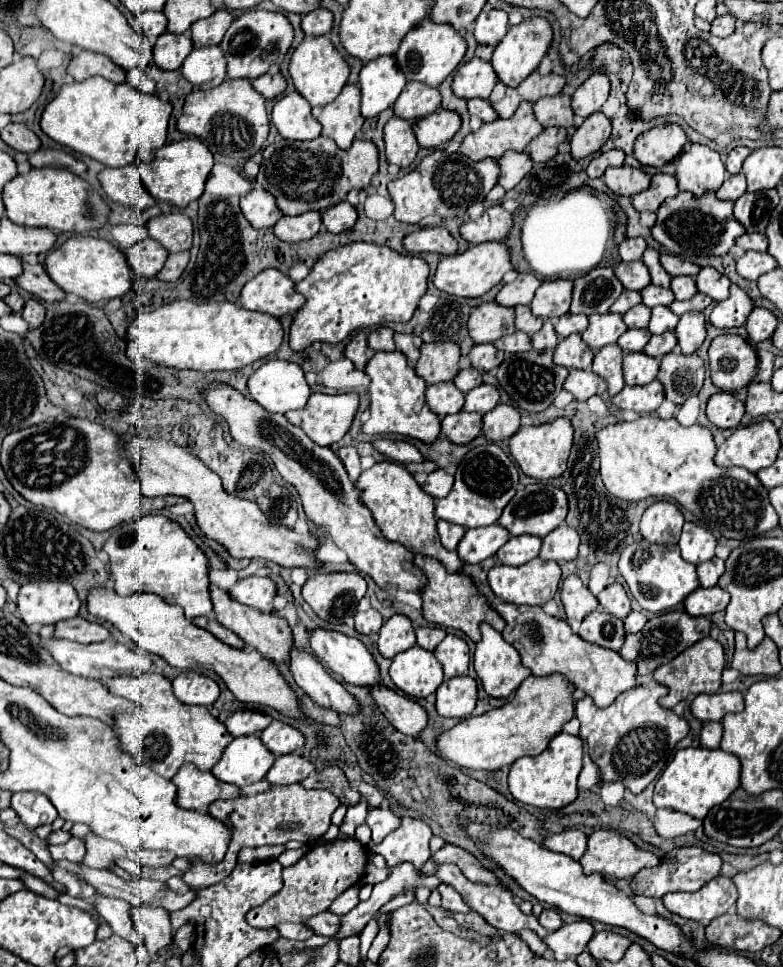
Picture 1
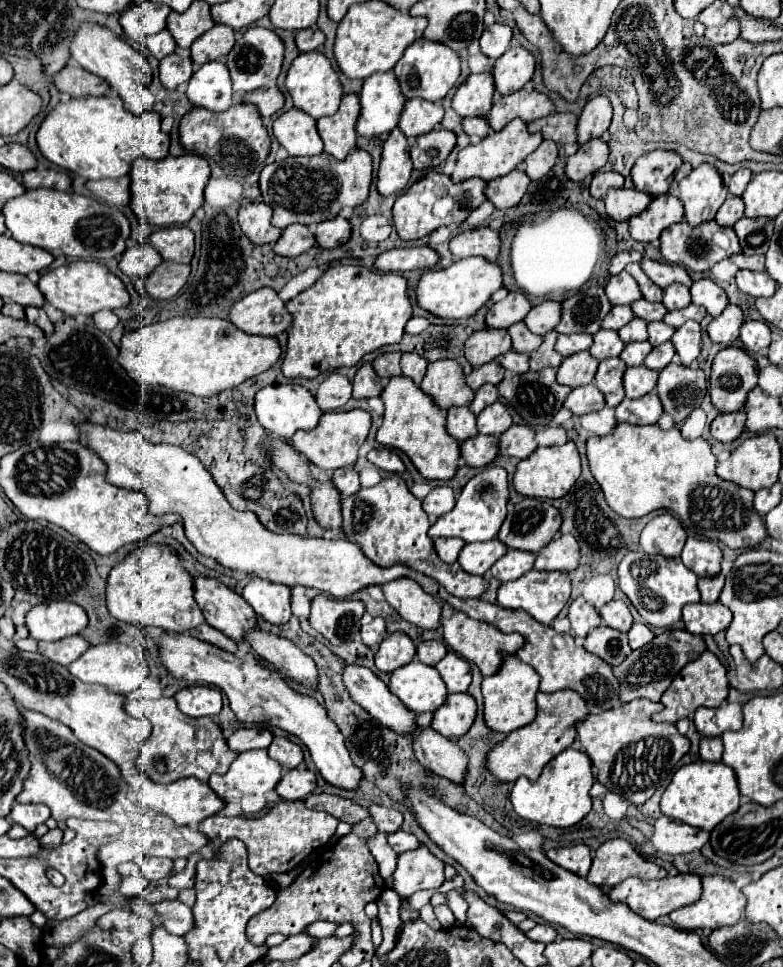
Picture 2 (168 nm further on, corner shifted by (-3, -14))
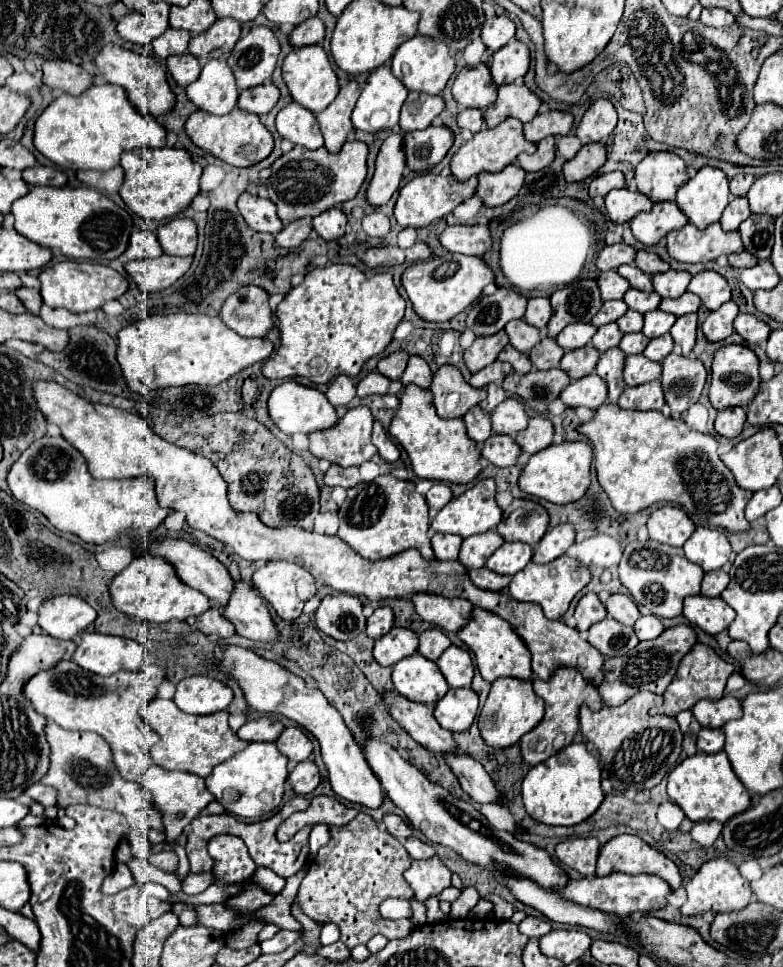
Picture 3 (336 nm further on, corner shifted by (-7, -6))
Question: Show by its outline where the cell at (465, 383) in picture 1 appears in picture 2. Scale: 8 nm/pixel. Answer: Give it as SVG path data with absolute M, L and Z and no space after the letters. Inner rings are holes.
M482 386L478 392L476 392L476 398L472 400L472 404L468 406L474 414L480 414L486 406L494 404L498 400L498 390L496 386Z

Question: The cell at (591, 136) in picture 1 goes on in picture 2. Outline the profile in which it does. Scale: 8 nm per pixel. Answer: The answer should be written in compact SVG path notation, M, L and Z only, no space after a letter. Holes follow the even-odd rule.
M596 138L580 146L578 152L568 158L564 172L572 182L582 182L586 176L596 174L606 164L606 160L608 160L608 146L604 140Z

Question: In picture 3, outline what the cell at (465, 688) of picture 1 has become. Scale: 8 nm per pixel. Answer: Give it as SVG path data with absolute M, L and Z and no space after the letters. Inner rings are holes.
M450 688L436 704L434 718L450 732L464 732L472 726L478 712L478 694L472 688Z

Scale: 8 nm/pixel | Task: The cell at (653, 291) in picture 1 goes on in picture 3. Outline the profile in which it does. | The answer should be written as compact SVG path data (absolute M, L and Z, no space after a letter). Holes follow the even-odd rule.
M630 288L630 290L624 294L624 302L628 304L630 310L636 310L636 312L646 314L646 312L650 312L650 310L656 310L656 308L660 306L662 298L660 298L656 292L646 294L646 292L642 292L642 290Z

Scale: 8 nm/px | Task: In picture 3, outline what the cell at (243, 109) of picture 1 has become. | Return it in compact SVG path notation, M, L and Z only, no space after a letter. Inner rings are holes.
M234 108L226 116L216 116L216 114L208 114L204 110L196 110L186 120L186 134L190 136L190 140L196 146L208 150L210 154L220 158L222 162L226 162L230 166L238 166L238 168L248 168L248 166L262 162L264 158L270 156L270 152L274 148L272 134L260 122L260 118L256 114L244 112L240 108Z

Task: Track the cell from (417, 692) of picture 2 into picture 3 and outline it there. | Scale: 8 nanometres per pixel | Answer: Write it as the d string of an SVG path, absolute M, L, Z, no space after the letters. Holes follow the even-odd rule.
M418 652L394 664L392 682L398 694L420 704L436 704L448 692L448 682L444 682L436 662Z

